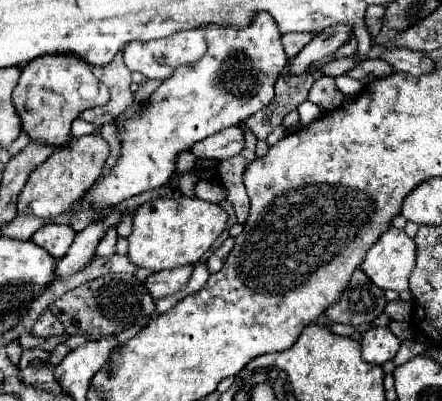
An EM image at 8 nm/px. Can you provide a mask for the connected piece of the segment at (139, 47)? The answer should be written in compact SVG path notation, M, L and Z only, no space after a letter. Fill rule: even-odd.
M191 29L191 31L181 31L181 33L175 33L171 37L157 39L157 41L147 41L147 43L133 41L133 43L125 45L123 55L125 55L125 65L131 71L139 71L147 79L163 81L165 77L169 77L173 73L173 71L167 71L167 69L177 69L181 65L195 63L197 59L203 57L205 49L207 49L207 45L205 45L205 31L203 29Z

